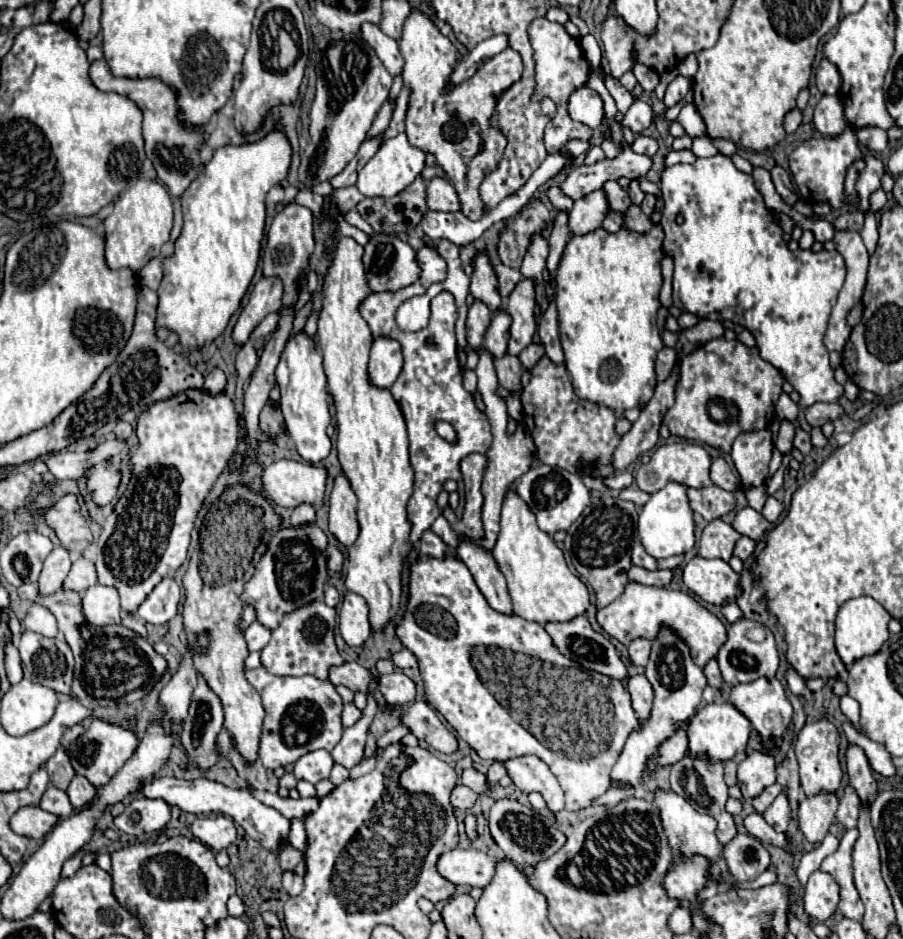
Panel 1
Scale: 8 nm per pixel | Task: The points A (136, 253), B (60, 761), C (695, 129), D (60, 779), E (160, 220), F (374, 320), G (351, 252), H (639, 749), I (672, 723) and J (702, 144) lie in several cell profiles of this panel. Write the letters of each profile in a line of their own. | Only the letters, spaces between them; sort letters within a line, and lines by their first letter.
A E
B D
C
F
G
H I
J

